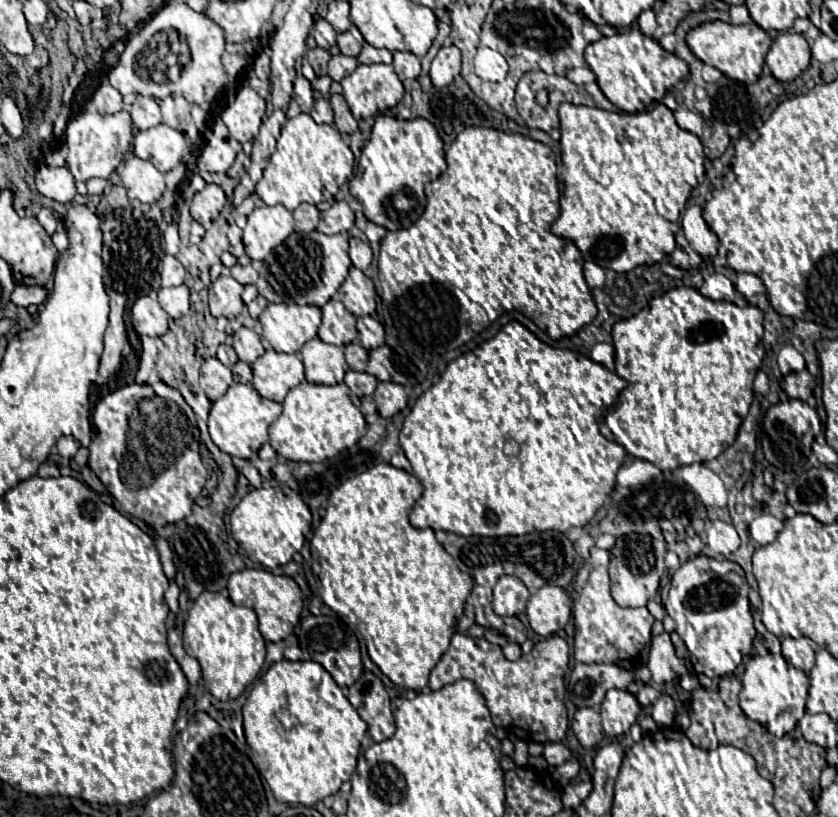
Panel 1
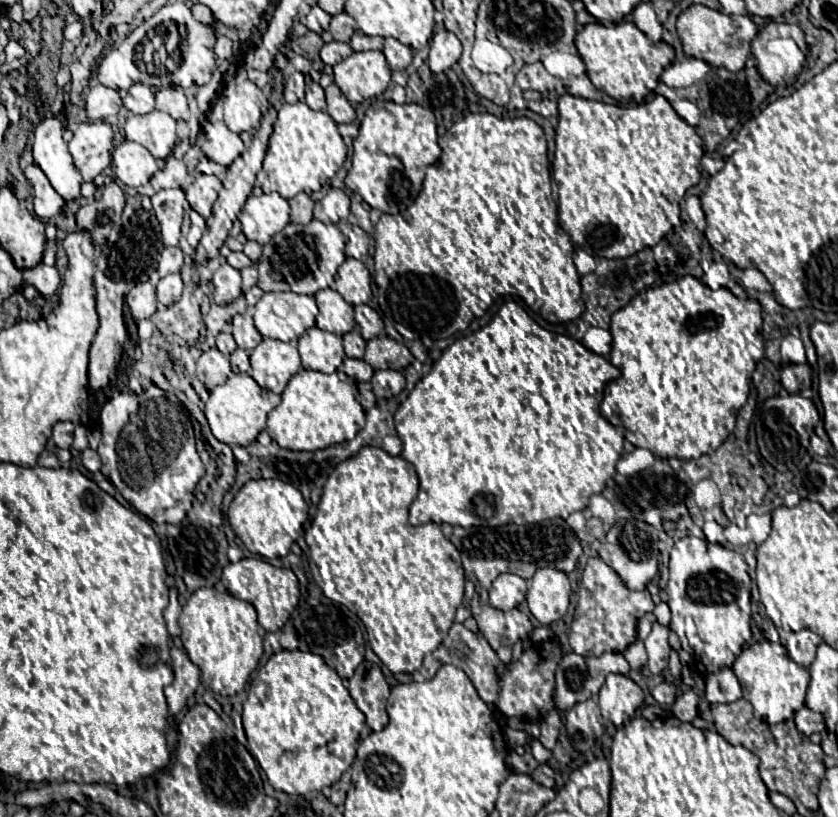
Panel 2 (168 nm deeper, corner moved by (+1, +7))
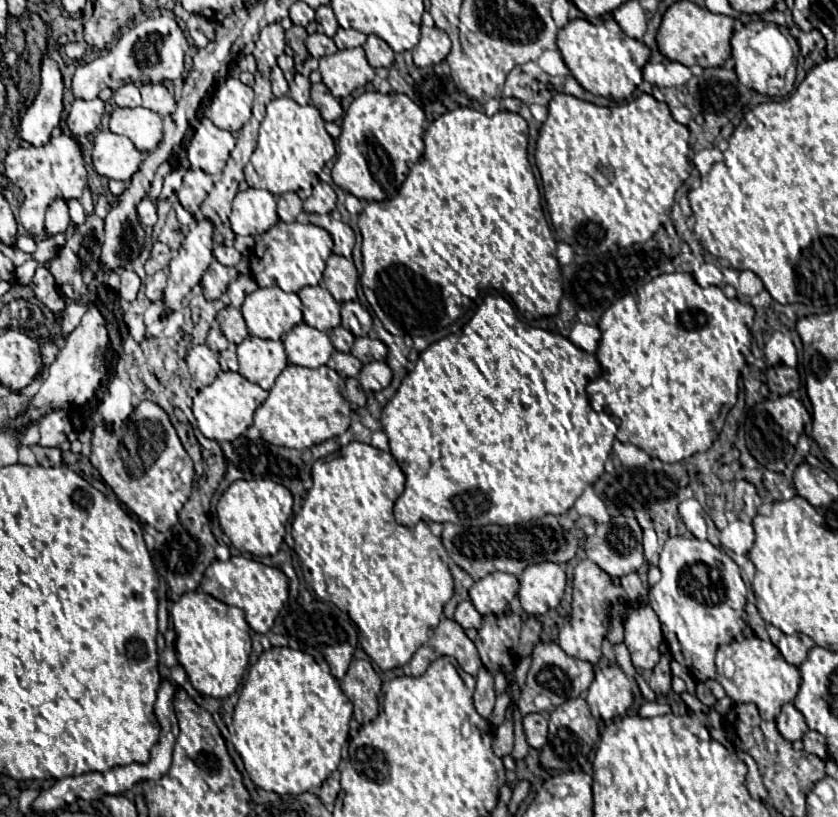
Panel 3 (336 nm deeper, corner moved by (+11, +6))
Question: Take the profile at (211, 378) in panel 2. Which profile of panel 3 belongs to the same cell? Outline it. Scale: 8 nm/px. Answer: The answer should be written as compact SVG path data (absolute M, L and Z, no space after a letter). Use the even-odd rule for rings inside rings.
M195 345L187 357L185 357L187 365L189 365L189 373L195 381L209 385L215 381L215 377L219 375L221 367L217 361L217 355L207 347L207 345Z

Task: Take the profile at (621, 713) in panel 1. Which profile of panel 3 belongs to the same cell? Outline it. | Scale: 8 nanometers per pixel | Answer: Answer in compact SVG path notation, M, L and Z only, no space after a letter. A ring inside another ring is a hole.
M603 667L599 673L595 673L587 703L594 718L598 715L608 721L615 717L625 717L633 705L633 691L631 681L625 677L621 667Z

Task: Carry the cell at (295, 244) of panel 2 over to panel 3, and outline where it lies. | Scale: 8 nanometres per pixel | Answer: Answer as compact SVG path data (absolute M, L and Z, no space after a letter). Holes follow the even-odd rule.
M283 223L273 225L265 235L255 241L255 251L251 257L251 273L259 287L281 287L289 293L299 293L303 287L319 285L325 263L333 253L331 235L313 223Z

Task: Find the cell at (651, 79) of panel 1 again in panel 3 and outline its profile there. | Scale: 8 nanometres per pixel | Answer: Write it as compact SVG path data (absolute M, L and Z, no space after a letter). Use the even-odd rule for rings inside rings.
M573 19L557 35L559 51L573 73L573 77L591 91L613 101L631 101L633 91L643 81L642 69L651 56L650 49L641 41L630 38L621 31L615 19L605 19L601 25L593 25L587 19Z

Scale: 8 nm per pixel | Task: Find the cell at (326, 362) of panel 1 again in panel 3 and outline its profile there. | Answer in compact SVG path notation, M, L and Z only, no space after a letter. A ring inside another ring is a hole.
M305 323L293 327L293 331L289 331L283 337L283 343L285 343L289 363L309 367L309 369L327 365L327 361L335 353L335 347L329 335Z

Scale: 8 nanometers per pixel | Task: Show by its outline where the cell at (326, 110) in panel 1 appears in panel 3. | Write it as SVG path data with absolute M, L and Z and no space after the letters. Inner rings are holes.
M295 75L293 83L291 83L291 89L289 89L289 97L293 101L297 101L299 105L309 105L311 97L309 97L309 89L311 89L311 81L303 75Z

